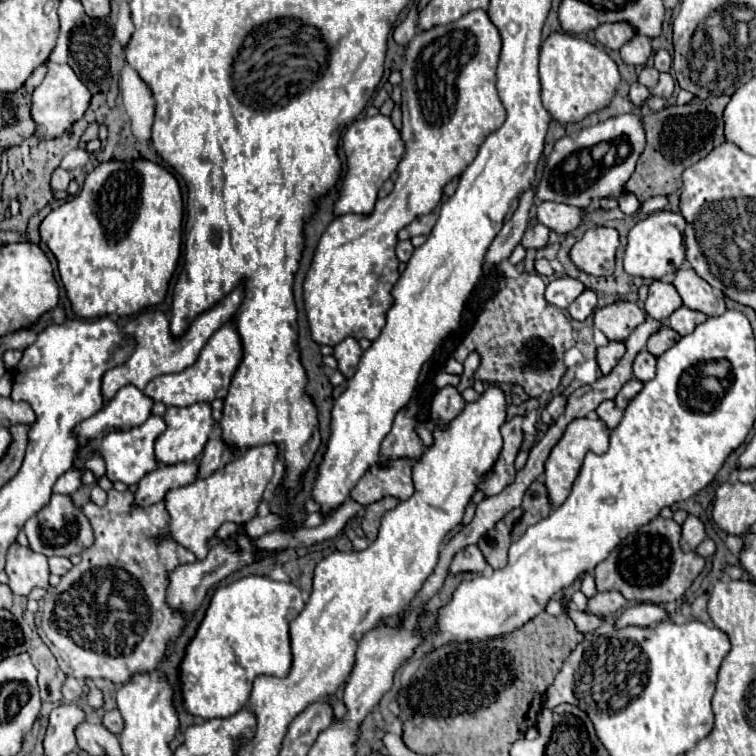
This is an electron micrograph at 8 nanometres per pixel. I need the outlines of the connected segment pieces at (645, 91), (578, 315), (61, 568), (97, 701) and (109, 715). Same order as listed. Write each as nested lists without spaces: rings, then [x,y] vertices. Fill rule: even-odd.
[[[635,82],[635,84],[631,84],[631,90],[629,90],[629,98],[631,98],[631,102],[635,104],[635,106],[641,106],[647,98],[649,98],[649,88],[647,86],[643,86],[643,84],[639,84],[639,82]]]
[[[587,288],[587,290],[583,290],[583,292],[571,302],[571,306],[569,306],[567,310],[569,310],[569,316],[571,316],[571,318],[575,318],[575,320],[585,320],[585,318],[595,310],[595,306],[597,306],[597,294],[595,294],[595,290]]]
[[[51,556],[49,558],[49,568],[51,568],[51,574],[57,574],[57,576],[63,576],[65,572],[69,572],[73,564],[69,562],[69,558],[61,558],[61,556]]]
[[[87,680],[87,686],[91,688],[91,690],[89,690],[89,694],[87,694],[89,706],[93,706],[93,708],[99,708],[99,706],[103,706],[103,696],[101,696],[99,688],[97,688],[97,686],[95,686],[91,680]]]
[[[109,710],[109,712],[105,712],[105,716],[103,716],[103,726],[105,726],[109,732],[113,732],[113,734],[121,734],[121,730],[123,730],[123,718],[121,718],[119,710]]]

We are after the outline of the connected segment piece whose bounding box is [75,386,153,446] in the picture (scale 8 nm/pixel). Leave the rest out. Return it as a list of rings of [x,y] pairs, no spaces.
[[[123,386],[105,408],[87,418],[75,428],[79,446],[85,446],[87,440],[99,440],[113,430],[129,430],[137,424],[143,424],[151,416],[153,400],[149,400],[135,386]]]

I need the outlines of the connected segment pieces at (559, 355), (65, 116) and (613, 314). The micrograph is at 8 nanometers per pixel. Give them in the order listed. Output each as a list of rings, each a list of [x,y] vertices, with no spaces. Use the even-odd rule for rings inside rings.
[[[521,274],[515,280],[509,278],[507,286],[479,314],[455,352],[457,360],[465,360],[471,352],[481,356],[475,380],[487,384],[519,384],[531,398],[539,398],[543,392],[553,392],[559,386],[567,372],[563,362],[565,348],[575,346],[573,328],[567,314],[549,304],[543,292],[545,282],[537,274]]]
[[[47,62],[47,74],[45,74],[43,82],[33,90],[31,118],[37,124],[35,136],[39,140],[61,138],[65,134],[65,130],[69,130],[71,124],[85,114],[89,100],[91,100],[91,94],[87,90],[87,86],[75,76],[75,72],[71,70],[69,64]]]
[[[619,300],[593,312],[595,326],[601,328],[609,340],[627,340],[633,328],[643,324],[645,318],[645,310],[629,300]]]

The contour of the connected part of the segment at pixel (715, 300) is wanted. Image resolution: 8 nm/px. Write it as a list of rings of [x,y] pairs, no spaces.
[[[679,268],[675,272],[673,286],[681,294],[683,306],[691,310],[699,310],[707,316],[721,316],[727,310],[725,296],[697,276],[693,268]]]

